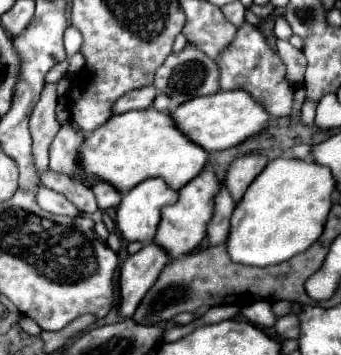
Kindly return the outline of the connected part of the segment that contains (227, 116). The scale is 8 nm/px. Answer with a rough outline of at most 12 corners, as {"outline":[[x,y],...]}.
{"outline":[[245,90],[193,98],[171,112],[207,152],[269,128]]}

